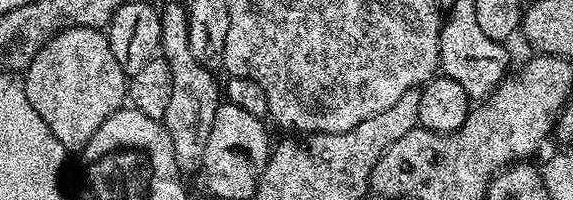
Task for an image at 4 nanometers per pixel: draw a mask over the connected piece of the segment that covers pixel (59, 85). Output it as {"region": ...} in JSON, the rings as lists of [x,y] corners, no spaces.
{"region":[[[73,27],[63,29],[33,59],[31,66],[25,70],[23,86],[29,103],[33,103],[33,111],[45,119],[45,127],[57,135],[57,143],[61,143],[68,151],[82,151],[85,143],[93,139],[97,127],[109,119],[118,109],[124,108],[128,100],[127,86],[129,79],[121,71],[121,63],[113,55],[113,47],[109,47],[109,39],[103,29],[89,27]]]}

